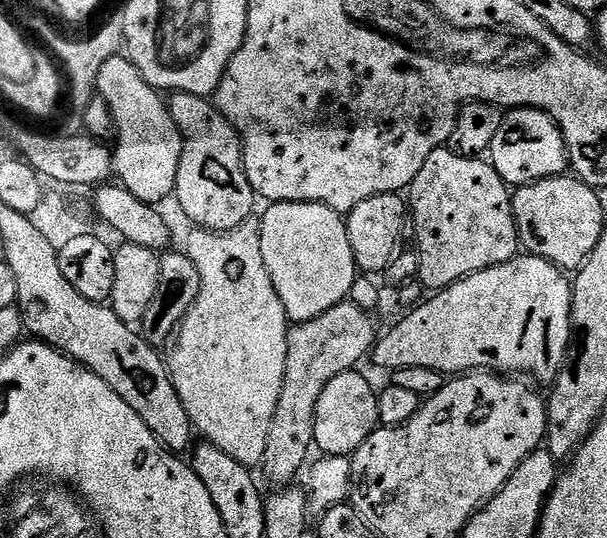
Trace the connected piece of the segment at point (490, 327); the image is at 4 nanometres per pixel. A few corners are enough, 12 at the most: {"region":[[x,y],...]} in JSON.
{"region":[[518,255],[378,336],[396,371],[556,382],[573,286]]}

